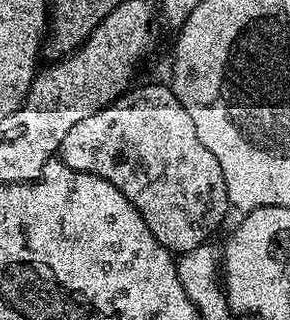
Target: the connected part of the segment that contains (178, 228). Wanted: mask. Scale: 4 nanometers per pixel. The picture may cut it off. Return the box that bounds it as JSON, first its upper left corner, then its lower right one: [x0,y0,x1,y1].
[57,83,229,253]

